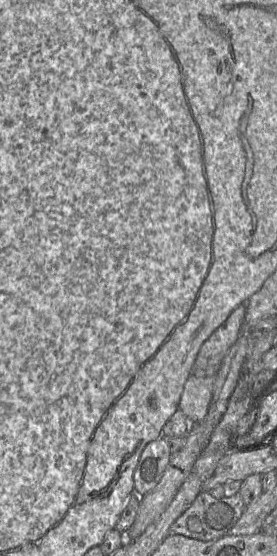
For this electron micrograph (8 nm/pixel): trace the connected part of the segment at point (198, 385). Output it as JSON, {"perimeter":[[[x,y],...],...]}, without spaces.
{"perimeter":[[[190,374],[178,404],[178,409],[190,423],[199,423],[207,413],[212,399],[215,375],[197,377]]]}

